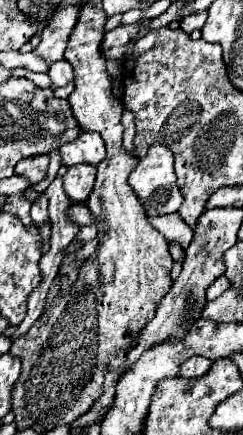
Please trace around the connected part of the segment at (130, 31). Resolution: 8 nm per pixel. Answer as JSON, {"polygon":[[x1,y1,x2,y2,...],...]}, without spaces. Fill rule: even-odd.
{"polygon":[[144,22,142,24,118,24,114,30,106,32,104,42,102,42,104,56,110,60,120,60,126,50,124,46,130,40,134,40,140,30,144,30]]}

